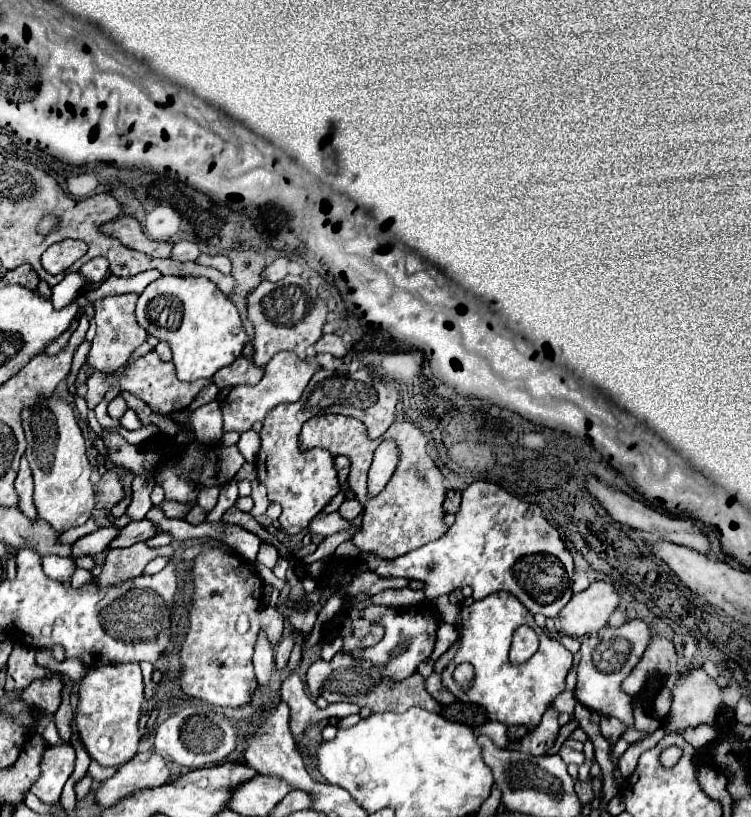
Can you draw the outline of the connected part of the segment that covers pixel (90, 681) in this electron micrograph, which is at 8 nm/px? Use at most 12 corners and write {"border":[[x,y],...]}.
{"border":[[136,662],[90,668],[78,736],[98,764],[128,762],[142,738]]}

